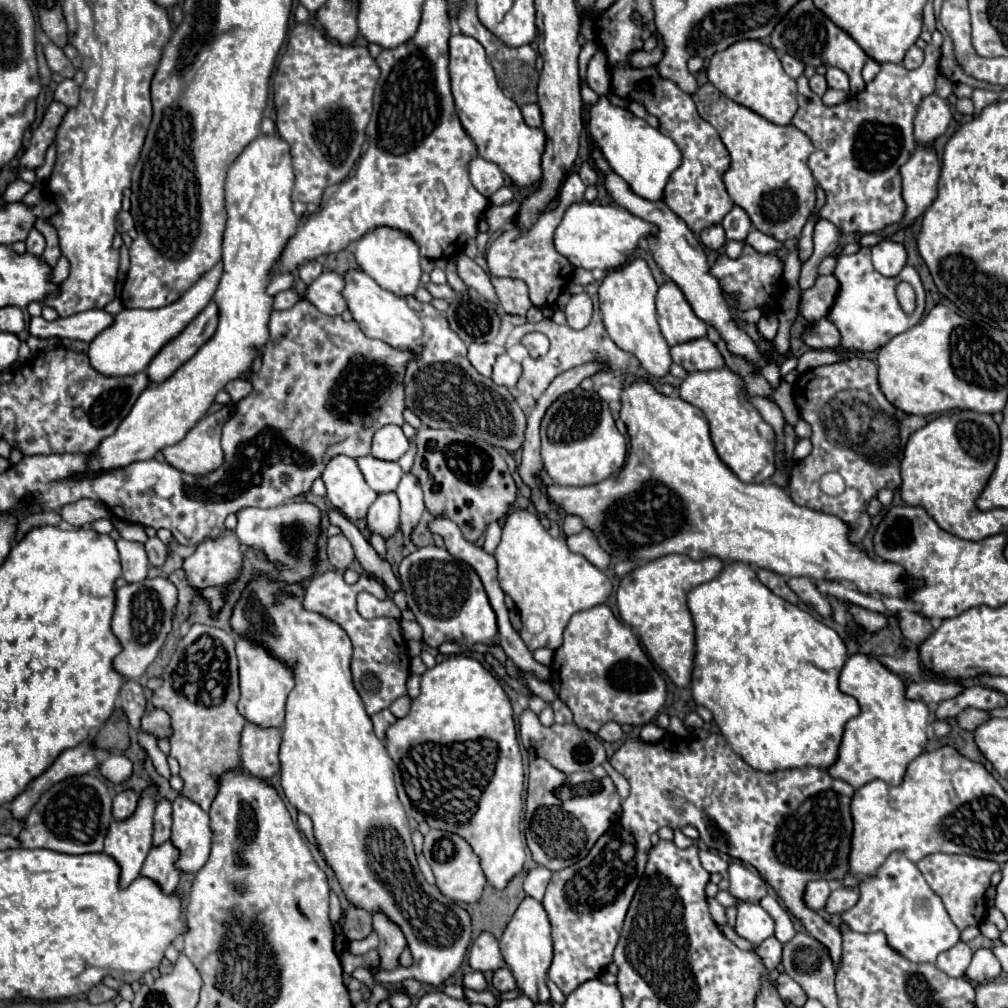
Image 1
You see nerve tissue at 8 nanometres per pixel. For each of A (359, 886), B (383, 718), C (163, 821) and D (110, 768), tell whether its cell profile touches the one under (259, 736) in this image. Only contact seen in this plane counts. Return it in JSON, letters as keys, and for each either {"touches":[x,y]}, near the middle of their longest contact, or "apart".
{"A":{"touches":[278,750]},"B":"apart","C":"apart","D":"apart"}

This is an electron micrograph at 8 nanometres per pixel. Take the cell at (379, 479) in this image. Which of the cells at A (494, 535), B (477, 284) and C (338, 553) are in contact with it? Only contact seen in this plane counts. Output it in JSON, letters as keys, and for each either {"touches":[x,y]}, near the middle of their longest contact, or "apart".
{"A":"apart","B":"apart","C":"apart"}

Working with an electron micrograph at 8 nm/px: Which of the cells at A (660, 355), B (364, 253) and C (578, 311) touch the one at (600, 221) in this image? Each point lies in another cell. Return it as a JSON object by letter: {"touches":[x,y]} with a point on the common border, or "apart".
{"A":{"touches":[617,266]},"B":"apart","C":"apart"}

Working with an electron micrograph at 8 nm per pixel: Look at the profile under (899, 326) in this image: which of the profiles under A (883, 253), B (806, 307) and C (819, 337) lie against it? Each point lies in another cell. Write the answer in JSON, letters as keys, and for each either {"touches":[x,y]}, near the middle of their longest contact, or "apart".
{"A":{"touches":[879,271]},"B":{"touches":[835,294]},"C":{"touches":[837,329]}}

